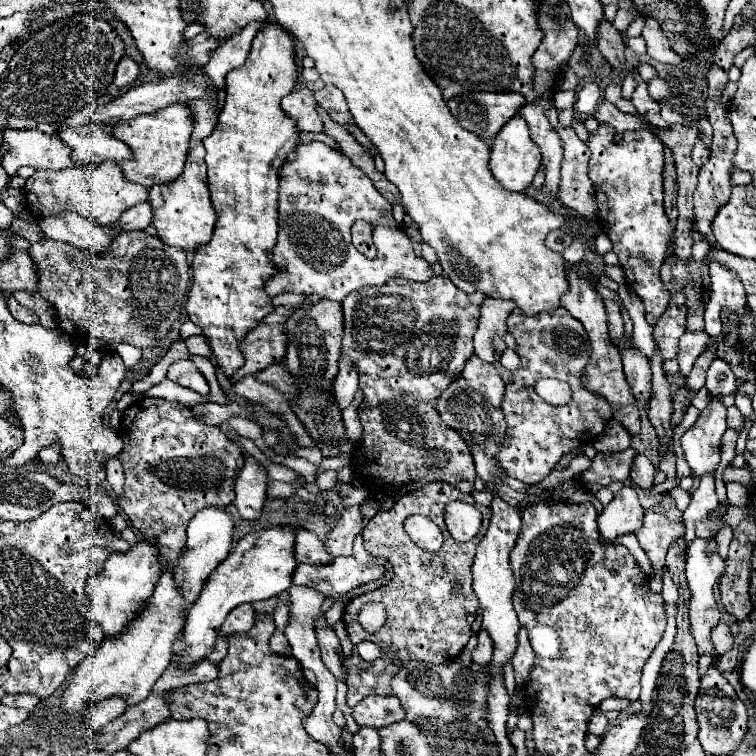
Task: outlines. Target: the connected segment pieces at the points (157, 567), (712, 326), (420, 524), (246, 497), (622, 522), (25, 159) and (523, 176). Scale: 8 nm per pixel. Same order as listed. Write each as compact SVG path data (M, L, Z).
M137 540L127 552L115 552L105 560L103 568L87 580L89 594L89 618L95 620L107 636L119 634L127 622L143 608L145 600L153 594L155 584L161 576L161 560L159 546L155 542Z
M711 260L709 272L711 272L711 300L705 310L705 332L721 334L721 318L719 318L721 310L729 308L741 314L743 306L747 304L747 298L743 284L739 284L739 278L729 268L723 268L723 264Z
M409 516L407 522L405 522L405 532L409 534L409 538L423 550L429 550L429 552L437 552L443 544L443 536L441 536L441 530L437 528L437 524L433 522L425 522L425 518L415 518L415 516Z
M245 456L245 466L241 468L235 480L237 498L233 502L241 518L259 520L261 508L265 502L265 490L267 490L265 468L259 464L257 458Z
M627 484L613 496L613 500L603 508L597 518L601 544L609 546L615 544L619 536L637 532L643 524L643 514L645 512L637 500L637 492Z
M1 130L3 142L3 156L1 166L7 170L9 176L13 176L21 166L31 166L35 170L39 168L51 168L61 170L73 166L69 154L69 146L65 146L57 134L43 134L35 130Z
M517 114L497 134L497 138L493 142L493 148L491 148L489 168L491 168L493 176L499 180L499 184L503 188L513 190L513 192L521 192L531 184L531 180L537 174L539 166L541 166L541 152L539 152L539 148L535 148L535 142L531 140L529 126L527 126L525 118L521 114Z

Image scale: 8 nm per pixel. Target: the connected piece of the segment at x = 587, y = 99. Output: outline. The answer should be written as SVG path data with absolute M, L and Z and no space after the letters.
M593 82L585 84L585 86L577 92L577 102L575 102L577 112L583 112L583 114L593 114L593 112L597 110L599 98L601 98L599 86L597 86L597 84L593 84Z

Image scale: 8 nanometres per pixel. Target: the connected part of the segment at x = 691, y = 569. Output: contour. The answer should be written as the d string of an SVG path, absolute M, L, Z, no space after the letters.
M715 534L711 538L695 538L689 546L687 546L687 566L685 566L685 576L687 576L687 584L691 590L691 600L689 600L689 616L691 616L691 632L695 638L695 644L699 648L699 654L703 652L711 652L713 660L717 660L717 652L713 648L711 642L711 628L719 622L721 612L717 608L715 596L713 596L713 586L717 584L717 580L723 576L725 572L725 560L719 556L719 552L711 552L707 554L707 544L715 540Z

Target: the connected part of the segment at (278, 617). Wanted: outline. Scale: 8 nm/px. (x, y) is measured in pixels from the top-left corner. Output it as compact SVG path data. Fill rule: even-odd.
M277 606L275 612L273 612L273 620L275 620L277 630L283 632L285 626L287 626L287 620L289 620L289 608L287 606Z

